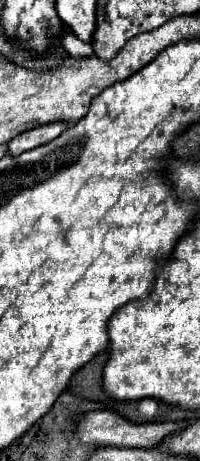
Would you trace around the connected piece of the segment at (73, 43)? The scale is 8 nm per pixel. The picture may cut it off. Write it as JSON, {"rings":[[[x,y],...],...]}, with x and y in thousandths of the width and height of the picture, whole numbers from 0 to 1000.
{"rings":[[[325,69],[325,74],[295,82],[295,91],[305,91],[305,100],[325,104],[325,113],[335,113],[345,121],[445,121],[445,117],[465,117],[455,95],[405,91],[365,69]]]}

